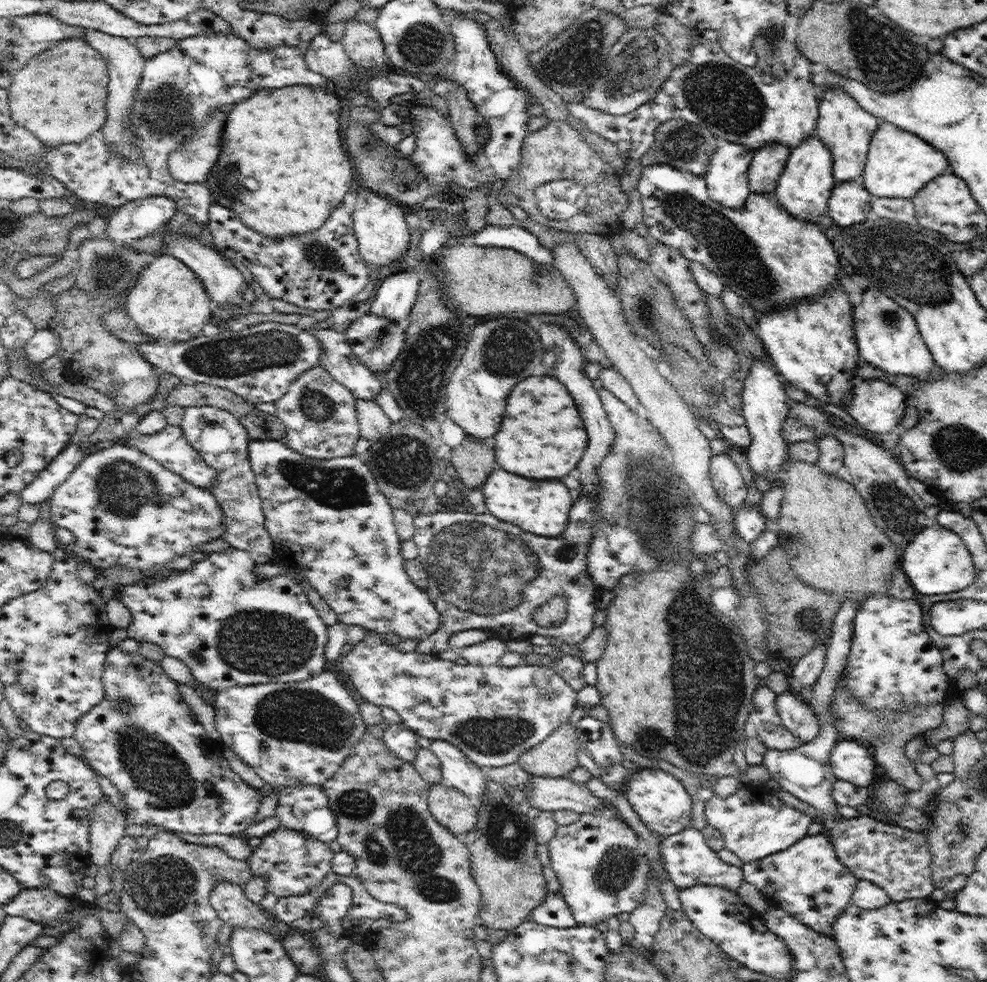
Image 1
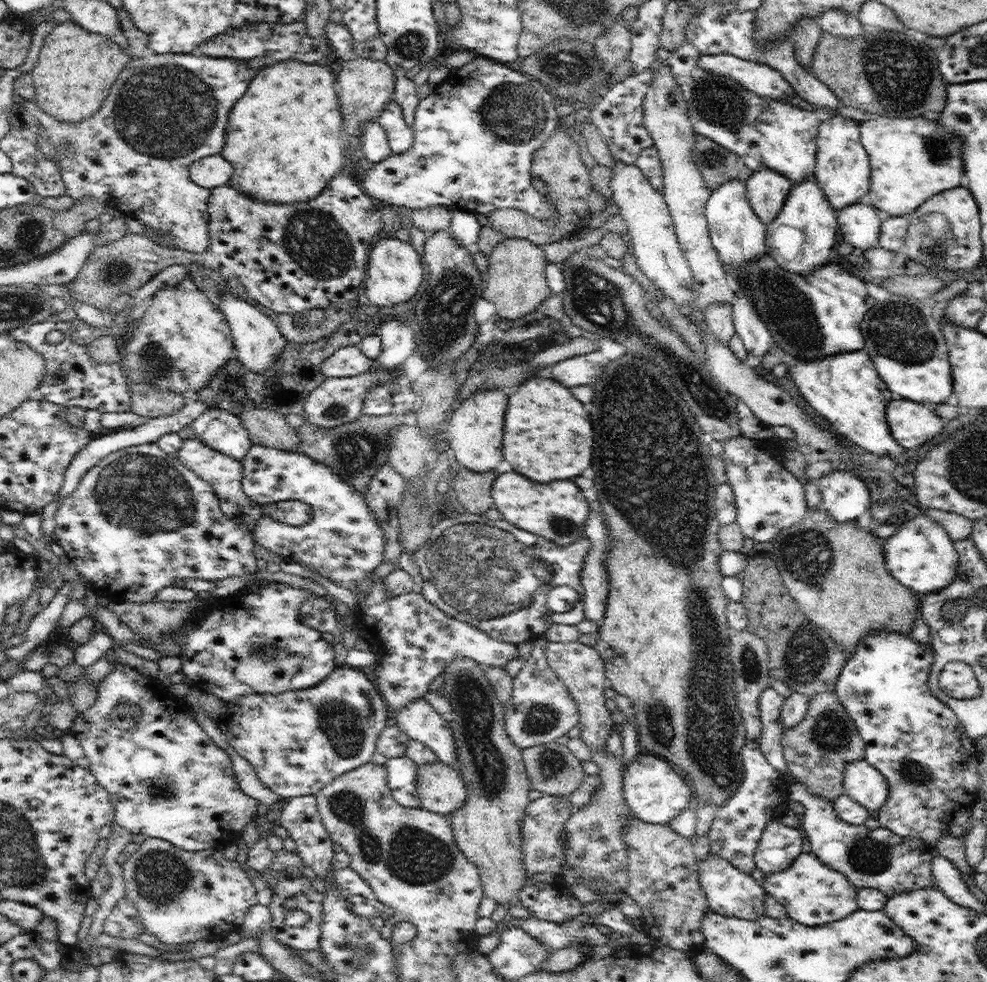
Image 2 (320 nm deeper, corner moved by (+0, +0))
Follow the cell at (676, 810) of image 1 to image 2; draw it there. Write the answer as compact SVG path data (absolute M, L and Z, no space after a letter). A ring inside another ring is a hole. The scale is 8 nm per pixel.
M639 753L626 766L622 790L632 816L650 824L669 824L682 810L693 806L693 792L686 785L684 776L678 775L666 760L657 758L656 755Z

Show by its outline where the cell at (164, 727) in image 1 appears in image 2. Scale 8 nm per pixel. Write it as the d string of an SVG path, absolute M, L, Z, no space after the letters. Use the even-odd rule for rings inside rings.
M115 662L114 669L97 684L97 699L96 702L84 712L78 713L74 719L72 728L68 731L74 738L78 740L83 749L88 763L90 763L90 771L96 777L98 784L102 786L110 796L110 801L114 806L114 823L126 827L132 834L142 834L146 837L162 838L171 842L176 848L196 852L197 850L206 849L225 849L226 846L235 844L241 837L241 832L244 832L246 824L255 822L258 808L258 802L250 796L246 796L235 779L232 764L226 750L222 750L217 746L202 730L202 727L196 722L194 711L191 710L185 698L178 698L170 688L164 686L157 678L142 675L134 667ZM121 704L129 704L129 706L139 706L139 717L137 718L136 726L132 730L120 730L110 724L112 711Z

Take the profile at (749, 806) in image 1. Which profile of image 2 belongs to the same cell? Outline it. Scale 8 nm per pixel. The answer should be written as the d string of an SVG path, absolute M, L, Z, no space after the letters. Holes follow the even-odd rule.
M775 818L762 831L754 853L755 867L764 875L782 872L802 854L804 833L799 827L788 827Z

